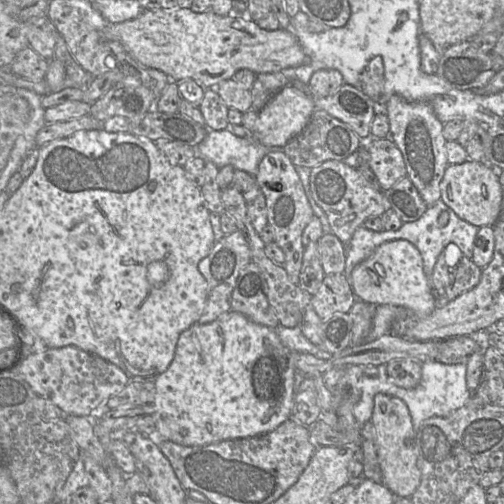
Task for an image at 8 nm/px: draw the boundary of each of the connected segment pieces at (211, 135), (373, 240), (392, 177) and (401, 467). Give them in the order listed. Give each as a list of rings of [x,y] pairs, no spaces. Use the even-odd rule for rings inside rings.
[[[208,130],[208,133],[205,139],[197,146],[197,154],[198,156],[202,157],[204,161],[211,161],[213,162],[218,168],[222,168],[226,165],[232,165],[234,169],[247,172],[253,176],[257,174],[259,164],[261,160],[271,152],[273,149],[282,149],[282,148],[272,148],[263,145],[258,140],[250,137],[250,138],[242,138],[238,137],[232,132],[228,130]]]
[[[359,227],[355,230],[351,240],[346,244],[346,264],[343,272],[346,280],[352,286],[352,270],[367,259],[383,243],[392,241],[393,231],[375,231]]]
[[[371,138],[361,146],[369,153],[369,167],[376,175],[382,191],[407,176],[401,151],[391,138]]]
[[[378,393],[374,396],[371,420],[375,428],[375,445],[382,472],[382,483],[396,496],[411,497],[421,481],[416,463],[416,431],[406,403],[394,396]]]

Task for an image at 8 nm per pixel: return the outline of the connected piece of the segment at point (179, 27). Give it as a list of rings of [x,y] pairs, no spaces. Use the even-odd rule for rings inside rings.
[[[190,8],[144,10],[136,19],[109,24],[104,31],[104,37],[122,43],[139,63],[164,72],[171,80],[192,79],[205,89],[232,79],[240,69],[249,69],[255,74],[276,73],[286,68],[300,66],[307,61],[297,37],[289,30],[264,30],[251,19],[246,20],[230,15],[220,16],[211,10],[202,13],[195,13]]]

